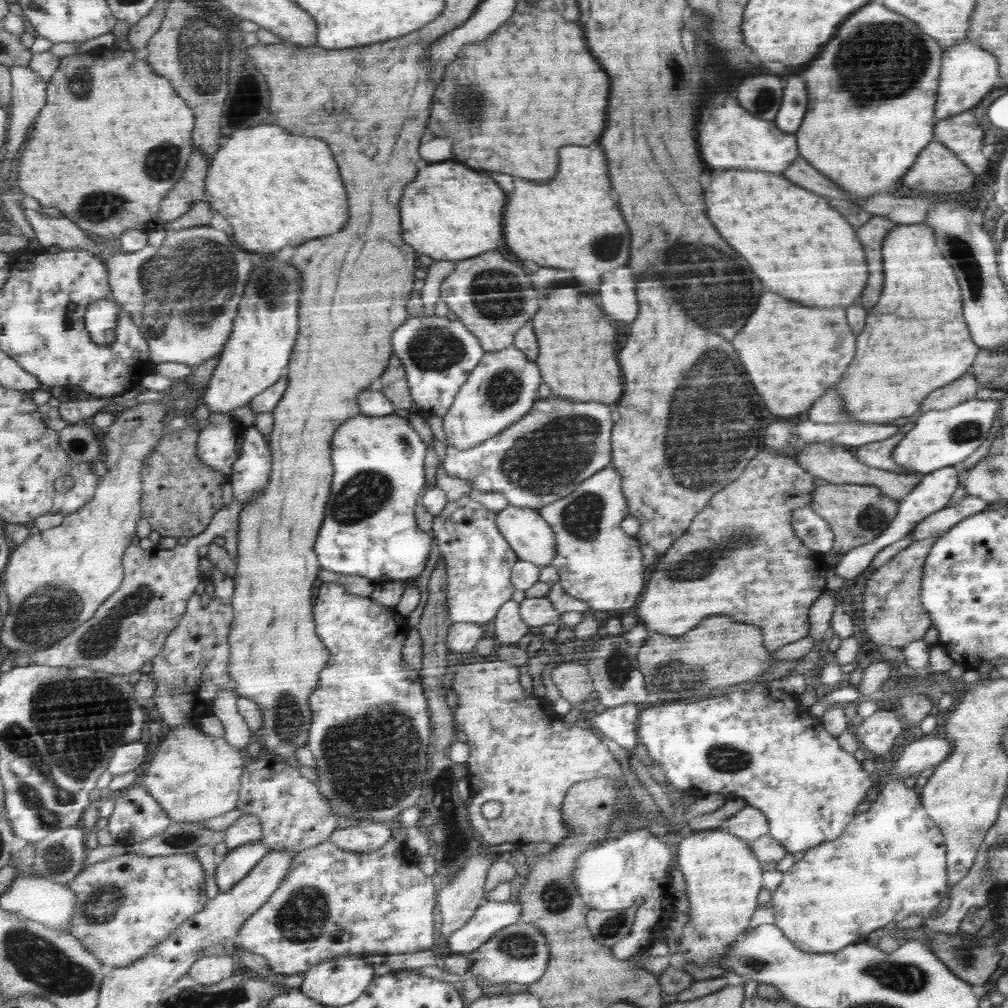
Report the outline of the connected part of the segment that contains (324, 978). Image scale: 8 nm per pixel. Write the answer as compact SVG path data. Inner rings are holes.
M344 955L306 970L298 990L303 991L308 998L323 1003L324 1006L346 1006L358 1000L374 980L374 968L370 966L370 962L364 960L364 955Z

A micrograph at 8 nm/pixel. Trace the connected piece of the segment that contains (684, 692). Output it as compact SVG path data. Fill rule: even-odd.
M728 615L708 617L688 636L672 638L666 634L653 634L638 648L638 671L644 675L646 692L660 700L658 705L685 700L701 702L724 695L735 685L767 673L776 663L765 646L763 628L750 622L738 623Z

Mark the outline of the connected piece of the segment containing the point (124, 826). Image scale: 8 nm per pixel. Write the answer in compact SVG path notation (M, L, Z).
M140 784L132 785L117 800L108 829L120 845L140 844L166 832L173 823L160 801Z

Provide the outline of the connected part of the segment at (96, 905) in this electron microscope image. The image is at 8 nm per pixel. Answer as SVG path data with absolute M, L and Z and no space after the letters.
M126 853L118 858L107 860L106 862L99 862L94 866L84 869L69 885L71 890L78 896L78 908L76 908L73 914L73 927L71 933L77 936L85 946L94 953L103 964L108 964L113 968L127 967L134 965L137 960L144 958L147 954L150 954L162 945L168 937L171 937L172 933L175 933L180 927L184 926L185 922L195 917L196 914L202 913L204 909L207 909L211 899L208 898L208 886L206 886L206 870L202 866L202 862L198 860L195 853L192 854L178 854L172 856L146 856L138 853Z

